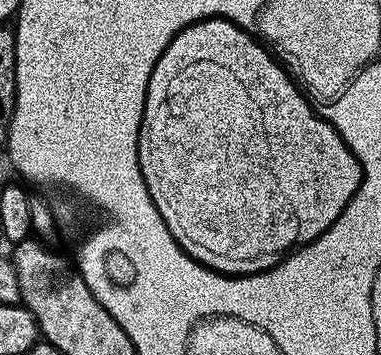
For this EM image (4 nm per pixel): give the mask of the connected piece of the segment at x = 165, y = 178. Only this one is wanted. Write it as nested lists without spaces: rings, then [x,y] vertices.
[[[221,19],[196,21],[186,29],[181,29],[160,55],[148,79],[142,126],[138,132],[138,158],[148,195],[152,195],[156,211],[160,211],[168,231],[180,242],[184,252],[189,257],[195,257],[201,265],[207,265],[218,273],[231,275],[262,273],[265,269],[280,264],[282,258],[295,247],[314,241],[328,227],[332,227],[332,223],[356,195],[362,182],[362,164],[348,148],[346,140],[323,117],[318,116],[289,72],[245,29],[235,25],[233,21]]]

